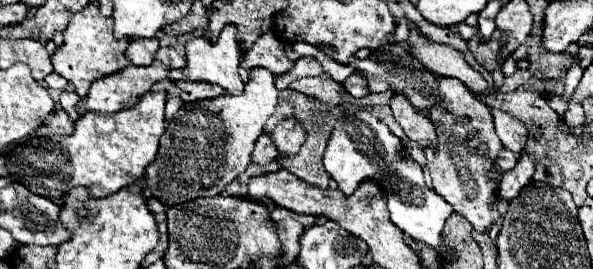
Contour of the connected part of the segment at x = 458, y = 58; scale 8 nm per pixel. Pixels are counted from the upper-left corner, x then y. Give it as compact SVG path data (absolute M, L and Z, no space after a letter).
M417 25L411 27L409 31L409 39L407 39L407 47L411 51L411 55L423 63L423 67L427 67L433 73L439 75L447 75L447 77L457 77L463 83L467 83L467 87L471 87L471 91L475 91L477 95L487 95L493 93L493 89L487 85L487 81L483 79L483 75L479 71L475 71L463 57L461 51L445 45L445 43L435 43L429 37L425 37Z

